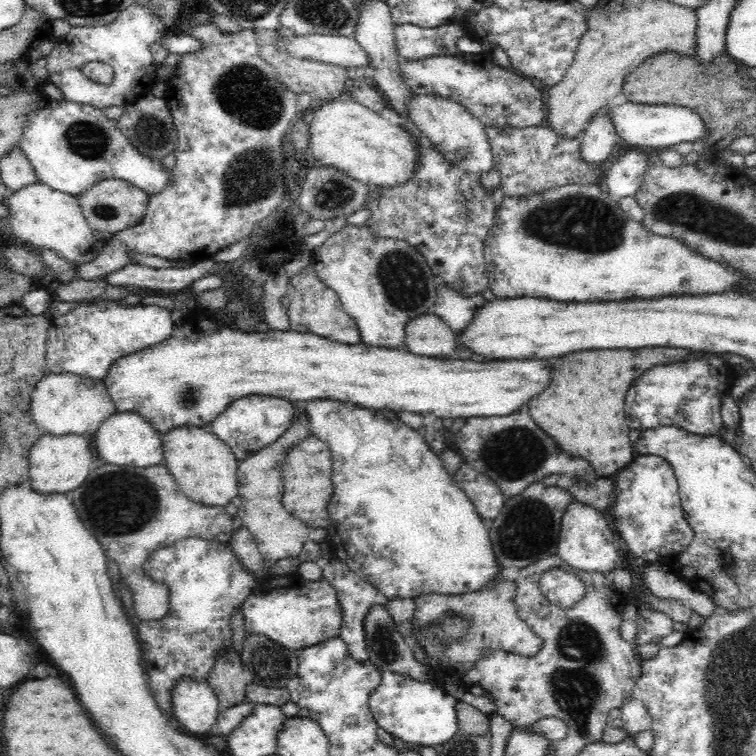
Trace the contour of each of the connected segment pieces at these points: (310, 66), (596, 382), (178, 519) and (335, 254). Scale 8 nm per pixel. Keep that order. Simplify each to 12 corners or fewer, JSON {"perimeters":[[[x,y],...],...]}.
{"perimeters":[[[256,30],[260,56],[297,95],[330,101],[347,68],[294,58],[275,46],[277,30]],[[687,348],[586,350],[529,402],[559,452],[609,477],[634,460],[632,382]],[[106,463],[70,494],[118,564],[136,614],[168,587],[142,568],[190,537],[226,543],[225,507],[186,498],[165,466]],[[347,224],[314,250],[361,342],[405,348],[438,281],[403,240]]]}

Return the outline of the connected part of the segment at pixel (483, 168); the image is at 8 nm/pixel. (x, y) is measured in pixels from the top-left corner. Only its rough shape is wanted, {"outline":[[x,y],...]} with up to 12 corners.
{"outline":[[412,92],[413,123],[447,164],[494,168],[484,125],[465,106]]}

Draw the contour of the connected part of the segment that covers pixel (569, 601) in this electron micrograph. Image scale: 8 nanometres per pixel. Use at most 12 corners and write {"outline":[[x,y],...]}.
{"outline":[[563,568],[546,570],[541,593],[561,609],[573,609],[585,593]]}

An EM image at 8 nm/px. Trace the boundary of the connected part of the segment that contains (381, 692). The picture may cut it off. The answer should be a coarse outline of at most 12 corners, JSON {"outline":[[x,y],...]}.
{"outline":[[384,672],[368,703],[409,748],[459,731],[458,700],[435,682]]}

